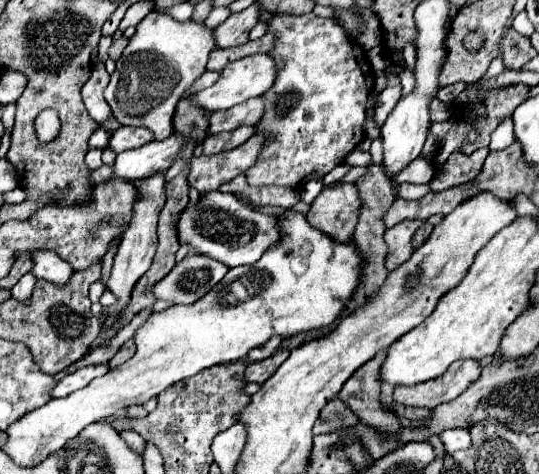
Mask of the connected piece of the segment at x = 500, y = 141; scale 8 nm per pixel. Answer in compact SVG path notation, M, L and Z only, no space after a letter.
M511 115L505 119L505 125L503 127L497 127L493 133L491 133L491 143L489 143L489 149L491 151L501 151L505 147L509 147L511 143L515 143L515 133L513 133L513 119Z

